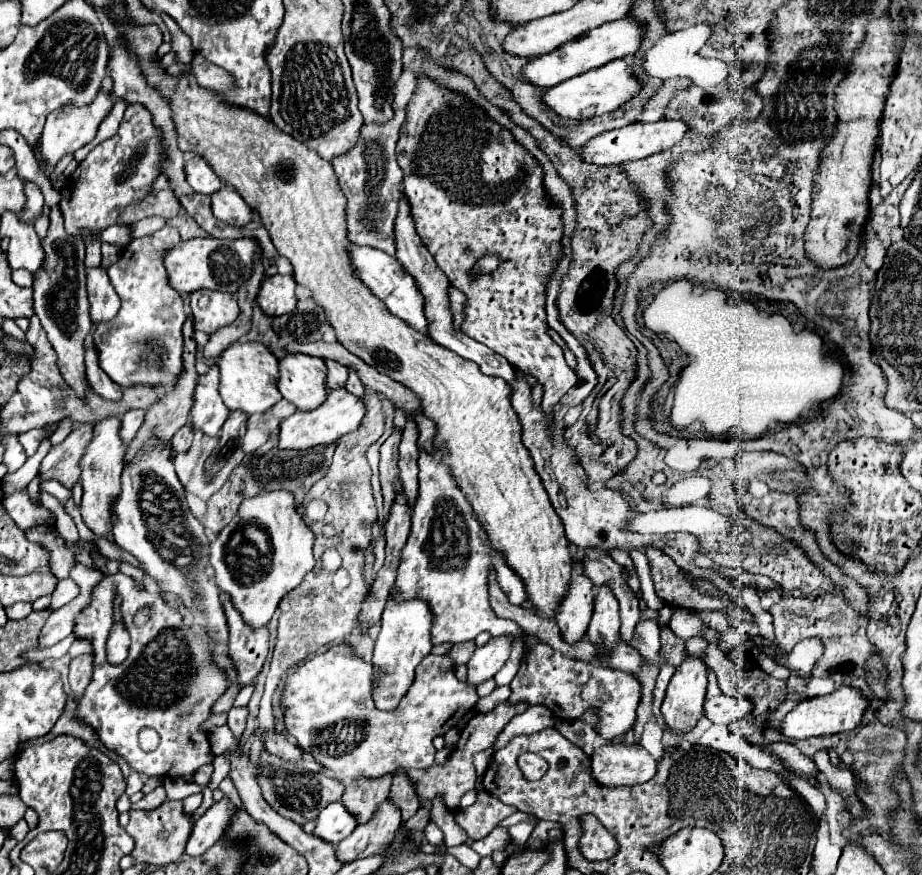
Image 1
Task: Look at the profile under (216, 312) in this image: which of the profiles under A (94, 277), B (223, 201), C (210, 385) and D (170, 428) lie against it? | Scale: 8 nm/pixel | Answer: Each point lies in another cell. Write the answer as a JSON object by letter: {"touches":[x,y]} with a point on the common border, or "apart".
{"A":"apart","B":"apart","C":"apart","D":{"touches":[192,322]}}

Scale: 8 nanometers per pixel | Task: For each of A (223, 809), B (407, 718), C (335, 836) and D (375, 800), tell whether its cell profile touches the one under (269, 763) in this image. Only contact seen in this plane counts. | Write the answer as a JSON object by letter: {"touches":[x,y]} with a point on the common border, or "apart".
{"A":"apart","B":{"touches":[338,779]},"C":{"touches":[324,807]},"D":{"touches":[342,793]}}

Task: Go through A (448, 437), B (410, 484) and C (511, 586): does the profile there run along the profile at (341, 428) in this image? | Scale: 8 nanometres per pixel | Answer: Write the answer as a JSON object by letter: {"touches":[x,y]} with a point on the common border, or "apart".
{"A":"apart","B":"apart","C":"apart"}

